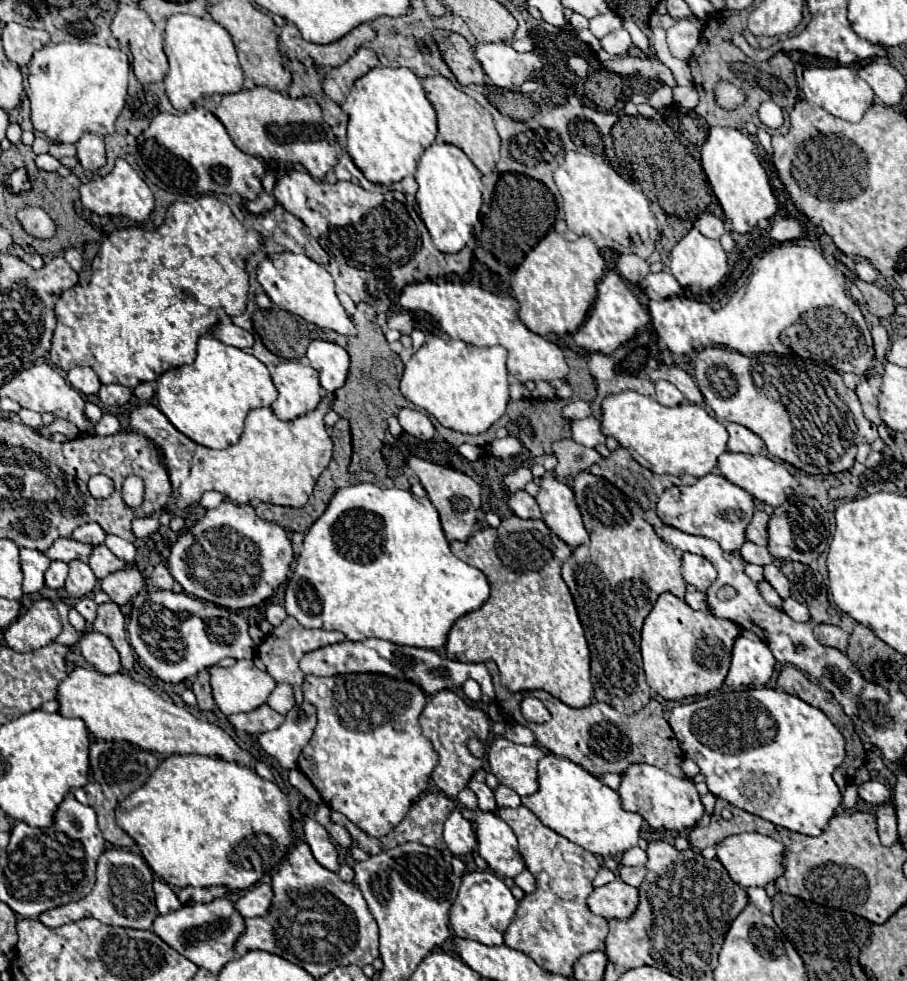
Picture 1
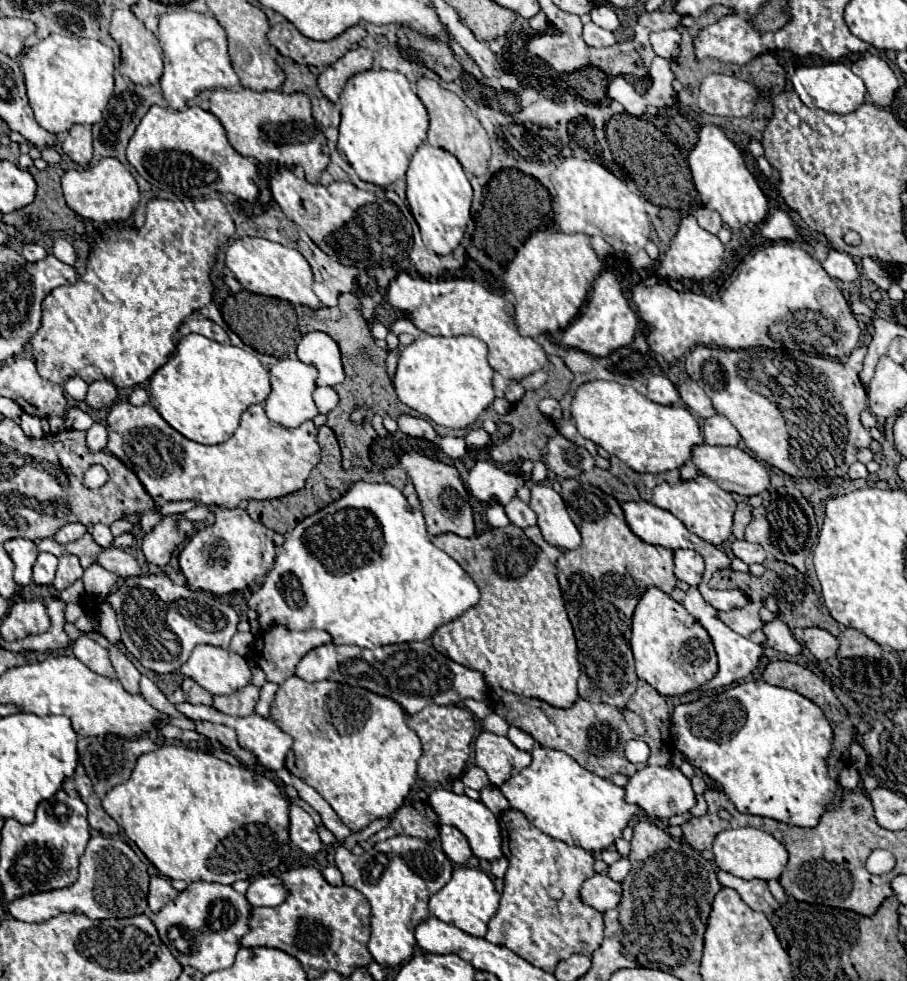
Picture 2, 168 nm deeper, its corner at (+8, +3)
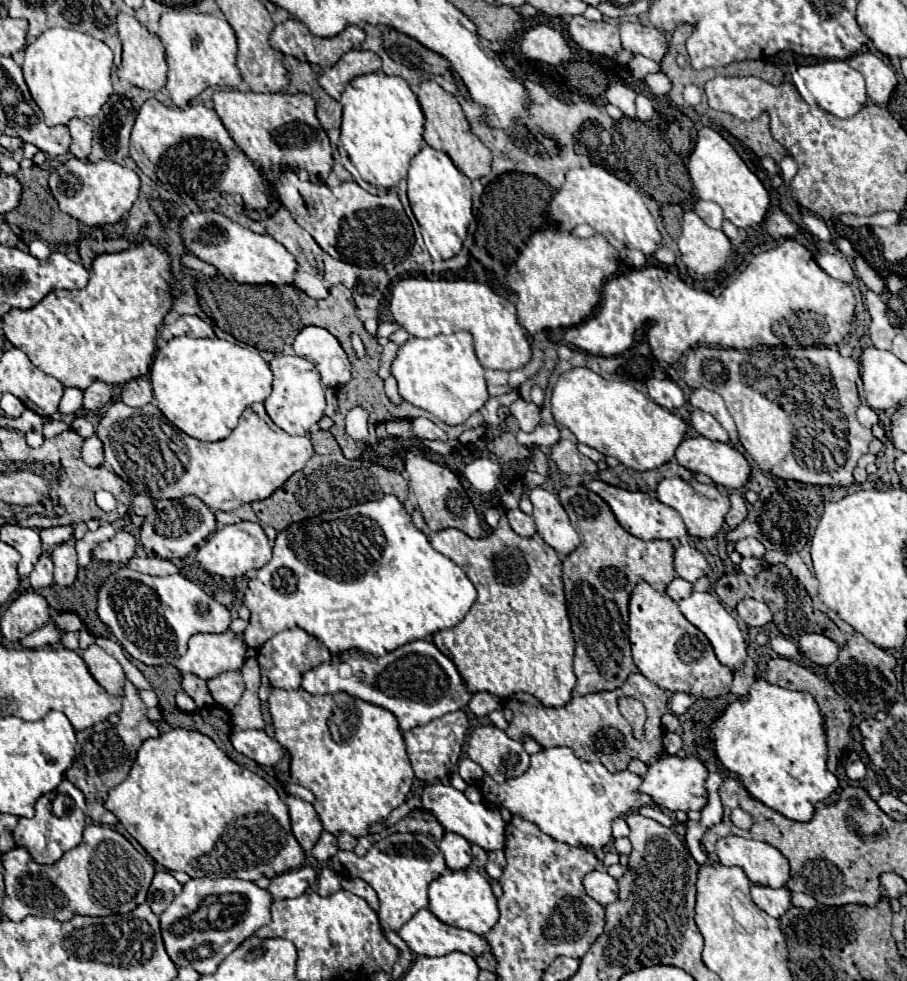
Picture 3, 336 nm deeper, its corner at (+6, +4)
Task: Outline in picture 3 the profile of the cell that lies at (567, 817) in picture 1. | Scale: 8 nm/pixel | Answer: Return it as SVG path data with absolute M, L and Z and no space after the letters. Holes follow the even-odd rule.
M569 747L543 749L531 757L529 769L515 779L495 783L485 775L481 795L491 805L503 805L513 815L535 823L543 833L567 845L583 845L601 849L611 841L611 823L643 805L651 805L651 797L639 793L641 777L629 771L611 775L601 763L587 763L573 755Z

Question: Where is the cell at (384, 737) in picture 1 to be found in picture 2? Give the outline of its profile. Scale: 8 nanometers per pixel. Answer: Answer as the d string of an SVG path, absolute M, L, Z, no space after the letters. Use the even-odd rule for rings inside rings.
M291 676L275 692L269 720L293 738L293 766L287 770L313 786L331 804L341 822L351 828L351 832L363 830L377 818L393 816L403 806L411 786L415 784L417 760L421 756L419 738L407 728L403 708L385 696L375 696L363 688L351 688L331 680L309 684L299 676Z

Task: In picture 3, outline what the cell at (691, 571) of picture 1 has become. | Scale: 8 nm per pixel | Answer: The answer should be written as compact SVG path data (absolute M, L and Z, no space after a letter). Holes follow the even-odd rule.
M681 545L675 549L675 571L681 579L695 583L703 575L707 575L709 565L693 545Z

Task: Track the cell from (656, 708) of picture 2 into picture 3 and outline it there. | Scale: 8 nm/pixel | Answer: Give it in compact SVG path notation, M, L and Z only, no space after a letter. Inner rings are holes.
M631 673L621 689L617 691L601 691L593 695L573 697L565 707L551 709L543 707L533 695L529 693L513 693L503 701L503 707L513 711L513 721L507 727L507 735L511 739L521 741L523 737L535 739L539 745L547 747L569 747L573 753L583 761L599 761L603 763L611 773L625 771L627 763L631 759L641 759L645 765L657 763L663 755L663 727L661 717L669 711L667 709L667 693L659 689L655 683L651 683L641 673ZM619 697L633 697L639 699L647 709L647 721L645 721L645 737L637 741L633 737L631 725L623 721L623 715L619 713L617 701Z

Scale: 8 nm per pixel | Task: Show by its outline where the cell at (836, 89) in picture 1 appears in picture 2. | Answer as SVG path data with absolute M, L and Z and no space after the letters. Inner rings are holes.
M841 61L827 62L823 66L813 66L813 68L809 66L797 68L797 72L791 76L791 82L801 102L807 108L821 108L835 114L849 114L849 112L855 112L865 100L863 80L859 80L859 76L851 72L848 64Z

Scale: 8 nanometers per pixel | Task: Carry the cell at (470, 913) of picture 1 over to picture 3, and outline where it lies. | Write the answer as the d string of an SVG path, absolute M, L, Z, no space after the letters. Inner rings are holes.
M469 867L461 871L445 871L429 885L429 911L443 923L473 931L477 935L485 935L499 919L497 899L491 891L489 881L477 869Z

